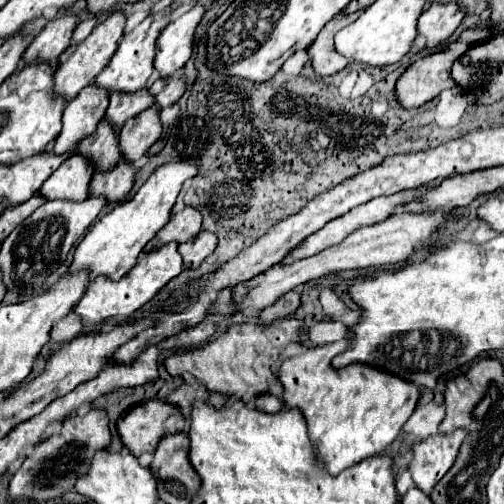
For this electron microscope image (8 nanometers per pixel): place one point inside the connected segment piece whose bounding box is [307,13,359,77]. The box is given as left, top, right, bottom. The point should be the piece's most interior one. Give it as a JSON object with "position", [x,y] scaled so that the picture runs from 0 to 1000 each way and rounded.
{"position":[647,121]}

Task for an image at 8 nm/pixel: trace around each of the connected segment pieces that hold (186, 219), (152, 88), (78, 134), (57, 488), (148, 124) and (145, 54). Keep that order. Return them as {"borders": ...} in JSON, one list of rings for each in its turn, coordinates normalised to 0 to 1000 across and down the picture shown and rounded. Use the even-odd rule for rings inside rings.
{"borders":[[[[367,411],[359,423],[339,427],[335,442],[292,482],[292,498],[308,498],[339,478],[367,482],[379,478],[399,458],[399,423],[383,411]]],[[[355,149],[331,153],[331,157],[312,157],[308,165],[296,169],[296,185],[304,188],[308,204],[315,208],[315,220],[343,208],[363,188],[363,181],[367,181],[367,161]]],[[[185,169],[169,173],[125,220],[125,256],[109,276],[109,308],[153,308],[153,288],[185,268],[208,228],[216,185],[185,185]]],[[[185,808],[161,827],[149,823],[129,831],[121,855],[73,879],[62,907],[54,907],[42,919],[42,927],[22,942],[18,970],[14,970],[18,990],[85,998],[145,974],[149,954],[177,935],[185,903],[192,895],[208,895],[216,879],[220,879],[220,851],[216,851],[216,827],[208,812]]],[[[300,208],[280,224],[280,232],[268,232],[240,256],[236,264],[236,300],[244,308],[248,323],[264,323],[280,315],[304,284],[312,284],[319,268],[319,244],[315,244],[315,220],[312,208]]],[[[327,14],[315,26],[300,26],[296,34],[288,34],[240,85],[236,97],[228,101],[228,109],[220,113],[216,129],[192,149],[188,169],[196,177],[208,177],[216,185],[272,185],[280,181],[292,165],[296,153],[304,149],[304,81],[312,77],[312,65],[331,50],[335,42],[335,26],[339,18]]]]}

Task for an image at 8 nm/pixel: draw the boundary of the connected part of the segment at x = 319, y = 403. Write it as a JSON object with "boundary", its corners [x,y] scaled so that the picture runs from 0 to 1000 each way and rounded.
{"boundary":[[[692,669],[617,688],[601,704],[565,712],[554,728],[565,808],[593,808],[601,815],[621,887],[661,942],[756,899],[792,863],[831,796],[831,768],[784,740],[724,720],[700,720],[681,732],[661,728],[661,708],[688,688]]]}

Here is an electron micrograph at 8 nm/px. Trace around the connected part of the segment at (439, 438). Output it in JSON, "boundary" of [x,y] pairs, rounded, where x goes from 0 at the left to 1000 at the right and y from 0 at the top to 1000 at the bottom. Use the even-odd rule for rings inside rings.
{"boundary":[[[907,851],[891,863],[863,863],[839,879],[819,883],[823,907],[812,923],[812,935],[823,962],[839,978],[851,982],[867,954],[899,927],[899,915],[907,911],[923,863],[923,851]]]}

